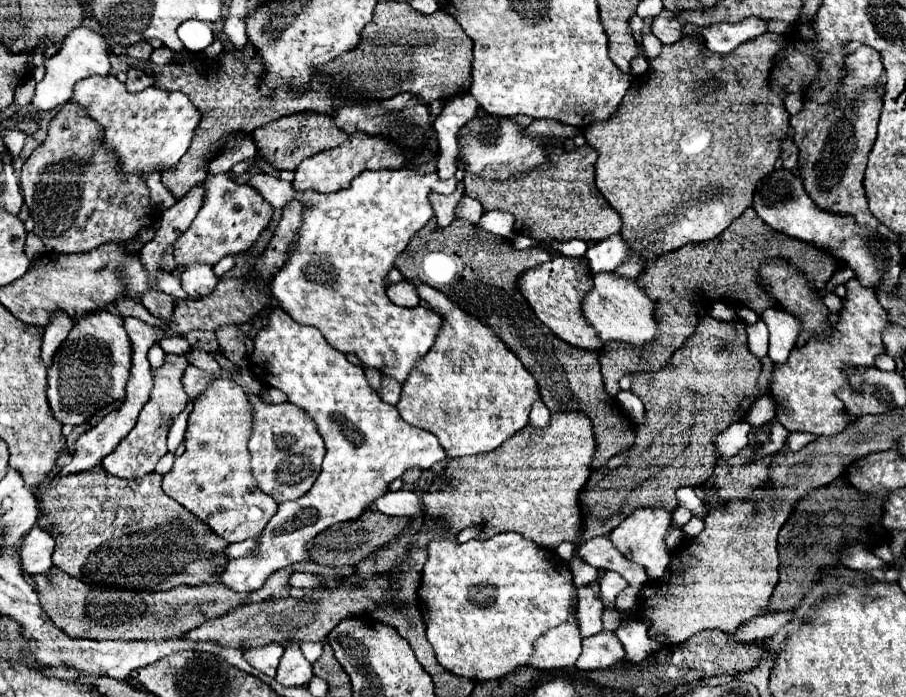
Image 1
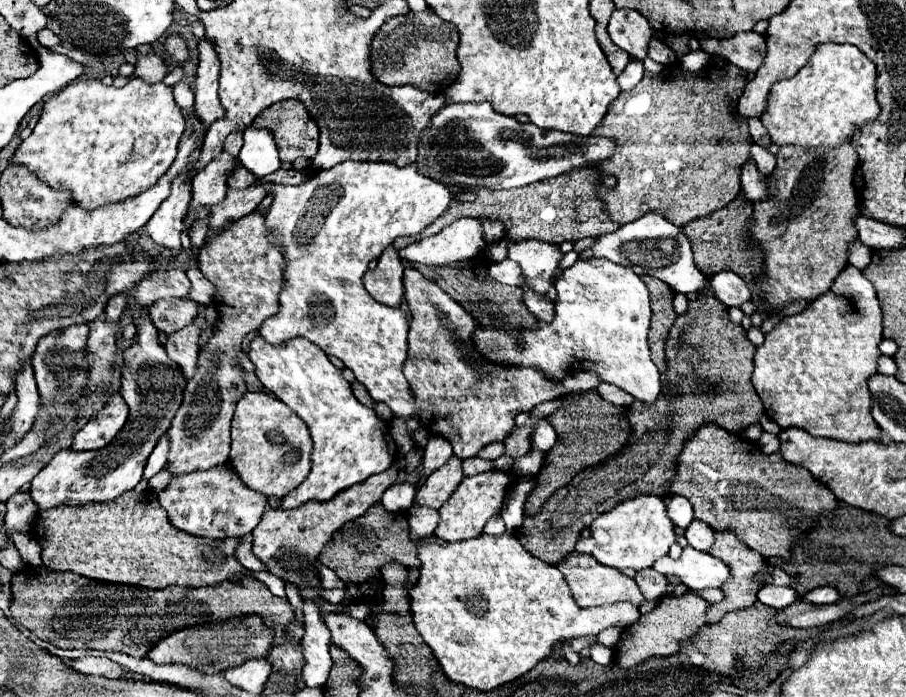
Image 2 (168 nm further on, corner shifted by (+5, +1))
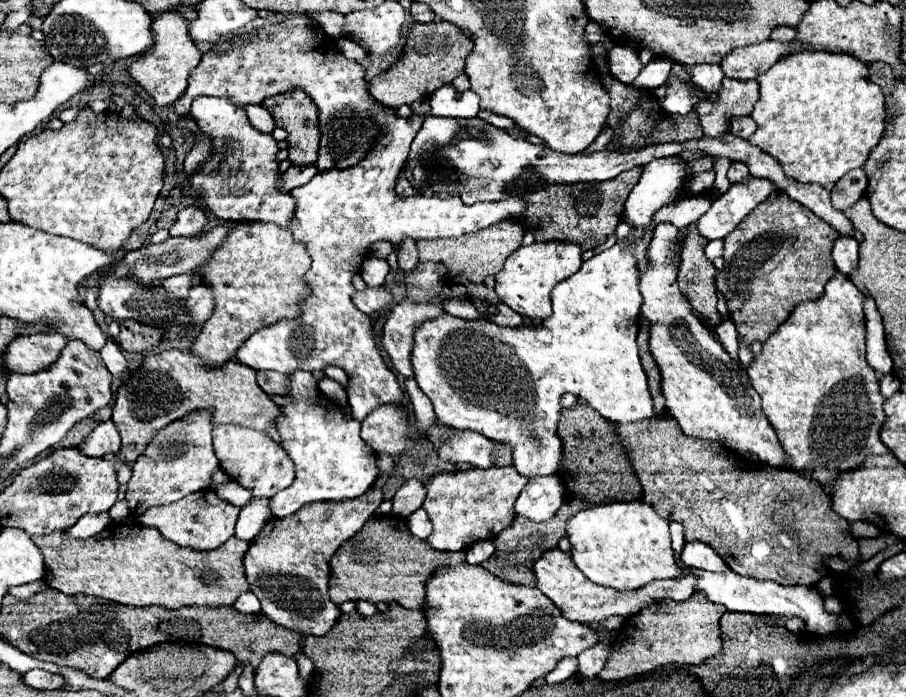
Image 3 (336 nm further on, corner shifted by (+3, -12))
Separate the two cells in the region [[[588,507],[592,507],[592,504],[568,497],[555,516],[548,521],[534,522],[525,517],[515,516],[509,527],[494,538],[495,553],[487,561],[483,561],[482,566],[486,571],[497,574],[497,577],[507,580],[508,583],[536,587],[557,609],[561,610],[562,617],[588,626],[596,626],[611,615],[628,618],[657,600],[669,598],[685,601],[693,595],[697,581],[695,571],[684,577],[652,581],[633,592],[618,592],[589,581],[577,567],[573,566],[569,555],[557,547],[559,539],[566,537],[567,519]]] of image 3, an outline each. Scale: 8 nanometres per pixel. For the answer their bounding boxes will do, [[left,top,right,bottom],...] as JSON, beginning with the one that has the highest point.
[[482,497,592,586],[533,547,697,626]]

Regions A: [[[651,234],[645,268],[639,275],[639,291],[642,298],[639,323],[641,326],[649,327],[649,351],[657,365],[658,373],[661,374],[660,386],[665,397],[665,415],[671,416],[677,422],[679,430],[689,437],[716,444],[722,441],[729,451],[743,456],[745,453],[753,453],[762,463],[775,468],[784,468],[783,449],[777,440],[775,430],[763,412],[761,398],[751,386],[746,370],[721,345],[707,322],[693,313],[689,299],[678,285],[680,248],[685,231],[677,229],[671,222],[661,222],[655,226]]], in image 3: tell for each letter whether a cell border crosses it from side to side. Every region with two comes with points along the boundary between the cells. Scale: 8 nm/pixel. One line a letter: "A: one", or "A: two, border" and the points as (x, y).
A: one

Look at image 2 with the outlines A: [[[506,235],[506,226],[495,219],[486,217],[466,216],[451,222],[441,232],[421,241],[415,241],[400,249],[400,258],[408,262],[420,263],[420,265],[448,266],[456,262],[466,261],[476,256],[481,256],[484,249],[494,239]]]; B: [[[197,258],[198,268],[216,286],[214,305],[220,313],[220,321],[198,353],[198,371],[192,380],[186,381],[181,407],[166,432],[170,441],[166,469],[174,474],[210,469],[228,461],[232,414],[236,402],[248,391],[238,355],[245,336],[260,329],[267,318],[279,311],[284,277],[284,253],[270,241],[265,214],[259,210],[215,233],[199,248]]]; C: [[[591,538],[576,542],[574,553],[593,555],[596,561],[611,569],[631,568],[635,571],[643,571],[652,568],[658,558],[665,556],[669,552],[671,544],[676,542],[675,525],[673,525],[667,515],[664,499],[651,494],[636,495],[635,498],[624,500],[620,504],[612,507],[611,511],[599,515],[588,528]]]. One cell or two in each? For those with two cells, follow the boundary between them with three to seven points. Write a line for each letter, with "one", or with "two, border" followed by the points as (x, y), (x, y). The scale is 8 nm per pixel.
A: two, border (481, 218), (480, 220), (483, 223), (482, 236), (488, 243)
B: one
C: one

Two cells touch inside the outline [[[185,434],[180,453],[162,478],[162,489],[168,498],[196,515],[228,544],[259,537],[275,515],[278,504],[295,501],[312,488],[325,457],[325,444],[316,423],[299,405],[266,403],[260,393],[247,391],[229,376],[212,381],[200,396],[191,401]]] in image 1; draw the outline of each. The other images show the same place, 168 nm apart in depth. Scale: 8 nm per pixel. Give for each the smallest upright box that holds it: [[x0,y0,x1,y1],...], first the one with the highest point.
[[161,376,278,544],[243,390,325,504]]

